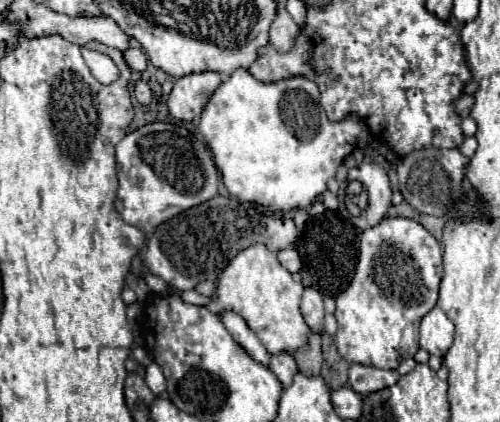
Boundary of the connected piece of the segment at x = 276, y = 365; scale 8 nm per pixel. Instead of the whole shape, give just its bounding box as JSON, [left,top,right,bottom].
[270,351,298,387]

